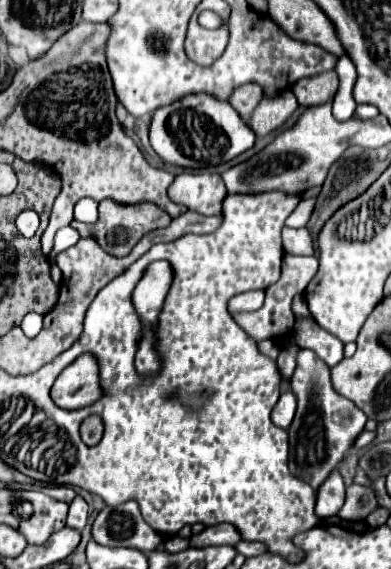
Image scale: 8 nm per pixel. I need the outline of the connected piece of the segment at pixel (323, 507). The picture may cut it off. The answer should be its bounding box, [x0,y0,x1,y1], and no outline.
[315,470,345,518]

